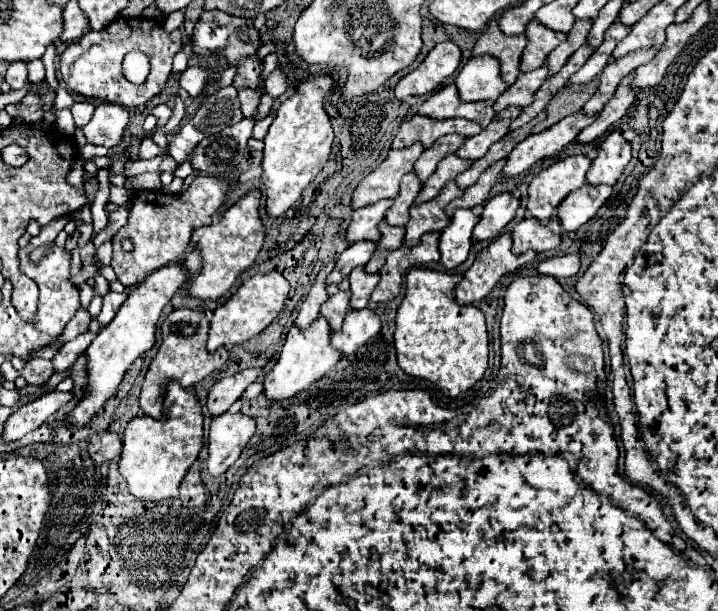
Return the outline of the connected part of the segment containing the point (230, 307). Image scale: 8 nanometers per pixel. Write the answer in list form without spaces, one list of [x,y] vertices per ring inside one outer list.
[[[270,271],[266,275],[258,273],[250,281],[242,283],[238,291],[214,311],[210,321],[210,333],[208,333],[208,351],[216,351],[220,345],[228,345],[228,347],[238,345],[262,333],[282,311],[288,291],[290,285],[278,271]]]

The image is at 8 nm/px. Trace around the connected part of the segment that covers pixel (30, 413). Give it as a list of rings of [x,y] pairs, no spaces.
[[[50,391],[42,395],[40,399],[32,401],[30,405],[20,407],[18,411],[12,413],[12,417],[4,425],[4,441],[18,441],[36,427],[40,427],[50,415],[54,415],[64,403],[72,399],[72,391],[62,393],[62,391]]]

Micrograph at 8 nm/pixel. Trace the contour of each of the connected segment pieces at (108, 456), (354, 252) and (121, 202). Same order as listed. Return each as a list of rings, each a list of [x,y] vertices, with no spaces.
[[[102,431],[102,433],[94,433],[88,439],[88,453],[94,461],[104,463],[104,461],[112,461],[120,455],[122,451],[122,443],[120,437],[112,431]]]
[[[358,241],[344,249],[344,253],[338,257],[334,271],[328,275],[328,283],[340,283],[350,275],[350,271],[358,265],[366,265],[376,251],[376,243],[372,241]]]
[[[110,186],[110,188],[109,201],[115,203],[117,206],[122,206],[129,211],[132,205],[127,204],[130,201],[128,192],[126,193],[123,189],[116,186]]]

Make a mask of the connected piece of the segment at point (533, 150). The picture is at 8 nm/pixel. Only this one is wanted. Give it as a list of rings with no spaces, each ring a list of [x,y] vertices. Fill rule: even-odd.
[[[578,111],[578,113],[572,113],[572,115],[564,117],[556,125],[552,125],[548,131],[542,131],[538,135],[528,135],[508,155],[504,171],[502,171],[502,179],[516,177],[522,171],[530,169],[536,161],[558,155],[594,119],[596,119],[596,115],[586,115],[584,111]]]

